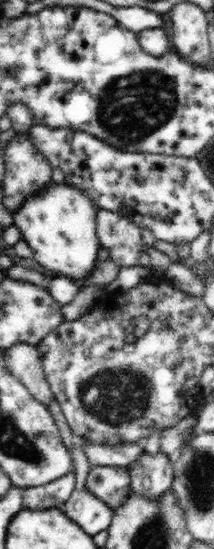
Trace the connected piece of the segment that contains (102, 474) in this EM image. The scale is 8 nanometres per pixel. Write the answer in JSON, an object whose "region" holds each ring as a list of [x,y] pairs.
{"region":[[[91,466],[86,491],[98,496],[110,509],[116,510],[132,492],[127,467]]]}

